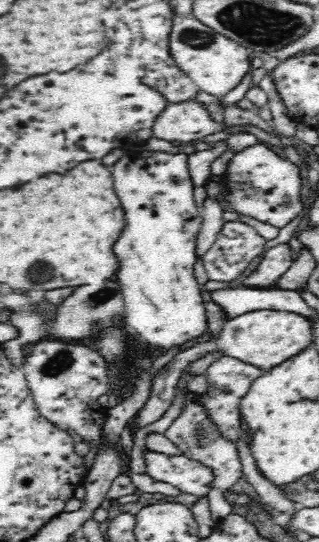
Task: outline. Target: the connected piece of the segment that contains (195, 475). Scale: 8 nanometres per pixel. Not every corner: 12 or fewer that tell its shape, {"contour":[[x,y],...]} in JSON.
{"contour":[[145,447],[147,474],[198,498],[214,474],[186,455]]}

